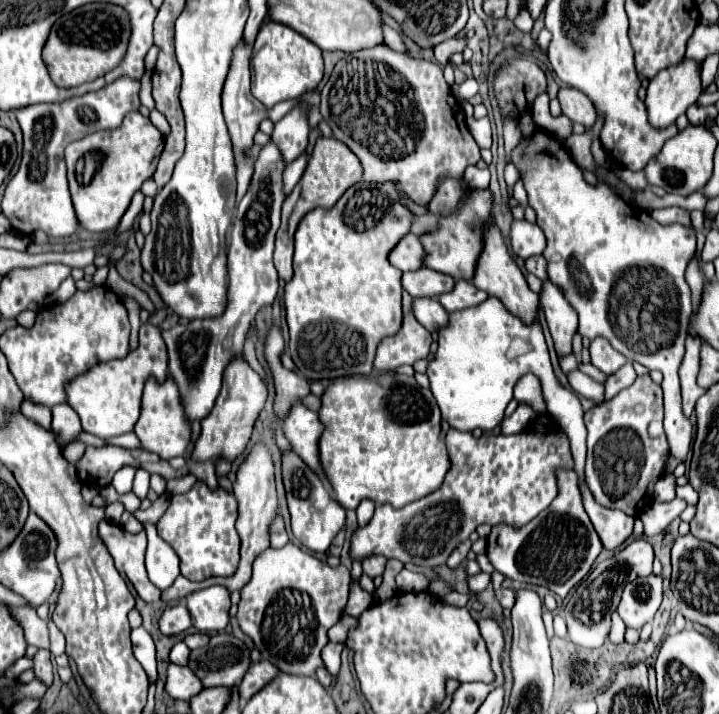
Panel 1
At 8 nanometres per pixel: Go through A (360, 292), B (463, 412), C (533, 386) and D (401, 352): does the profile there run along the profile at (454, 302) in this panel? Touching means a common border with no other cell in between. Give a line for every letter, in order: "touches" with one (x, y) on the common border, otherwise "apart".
A: apart
B: touches (468, 307)
C: apart
D: apart

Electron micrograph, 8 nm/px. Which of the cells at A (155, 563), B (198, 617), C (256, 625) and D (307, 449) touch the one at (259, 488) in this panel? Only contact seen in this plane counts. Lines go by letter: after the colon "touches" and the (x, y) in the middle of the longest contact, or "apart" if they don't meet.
A: touches (171, 583)
B: touches (207, 587)
C: touches (252, 567)
D: apart

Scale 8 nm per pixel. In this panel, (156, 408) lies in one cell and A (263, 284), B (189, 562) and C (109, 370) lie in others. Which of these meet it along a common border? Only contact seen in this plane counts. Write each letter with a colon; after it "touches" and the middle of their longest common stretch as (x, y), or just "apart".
A: touches (180, 397)
B: touches (207, 485)
C: touches (142, 394)

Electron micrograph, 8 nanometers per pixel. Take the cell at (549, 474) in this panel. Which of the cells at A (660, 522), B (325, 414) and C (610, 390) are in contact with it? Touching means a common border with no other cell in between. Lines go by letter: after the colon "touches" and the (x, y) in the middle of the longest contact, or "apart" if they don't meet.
A: apart
B: touches (432, 490)
C: apart

